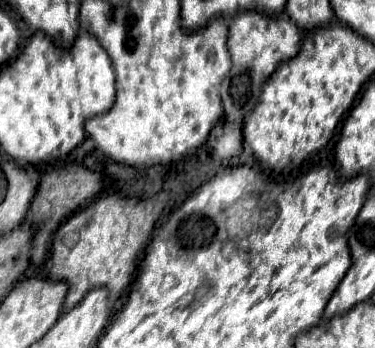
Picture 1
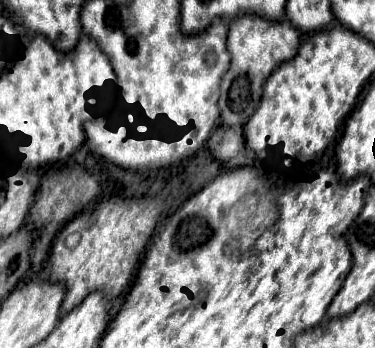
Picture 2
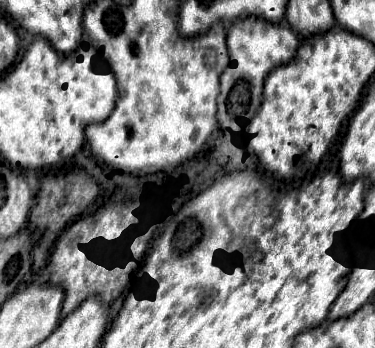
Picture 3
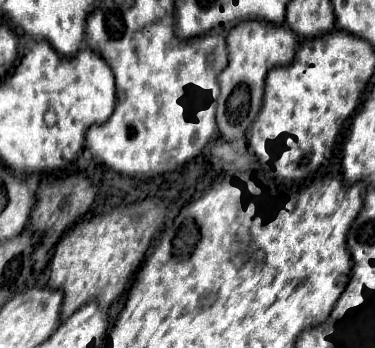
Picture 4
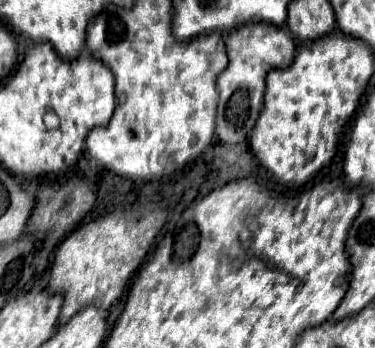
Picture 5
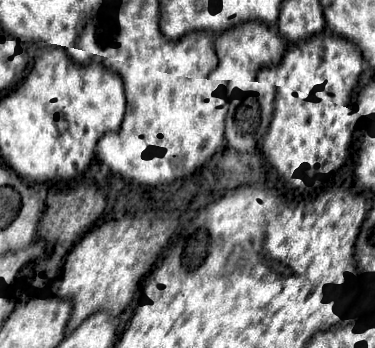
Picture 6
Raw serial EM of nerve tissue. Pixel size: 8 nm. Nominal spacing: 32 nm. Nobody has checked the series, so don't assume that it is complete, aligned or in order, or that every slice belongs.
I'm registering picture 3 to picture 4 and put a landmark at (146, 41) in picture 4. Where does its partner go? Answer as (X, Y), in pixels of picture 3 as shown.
(146, 41)

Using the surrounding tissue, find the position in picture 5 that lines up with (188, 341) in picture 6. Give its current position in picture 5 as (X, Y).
(178, 339)

